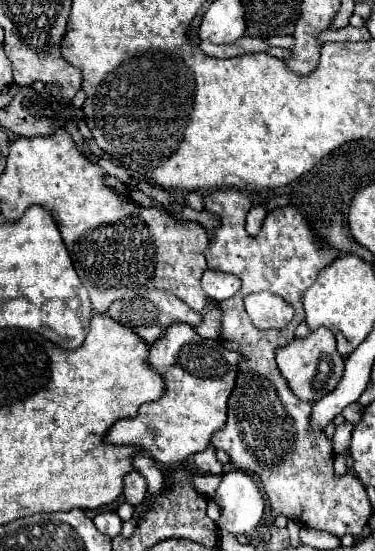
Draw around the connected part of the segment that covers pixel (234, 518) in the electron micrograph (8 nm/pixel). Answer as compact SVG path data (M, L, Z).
M245 471L225 473L213 501L221 507L219 529L235 535L253 531L265 511L263 493Z

